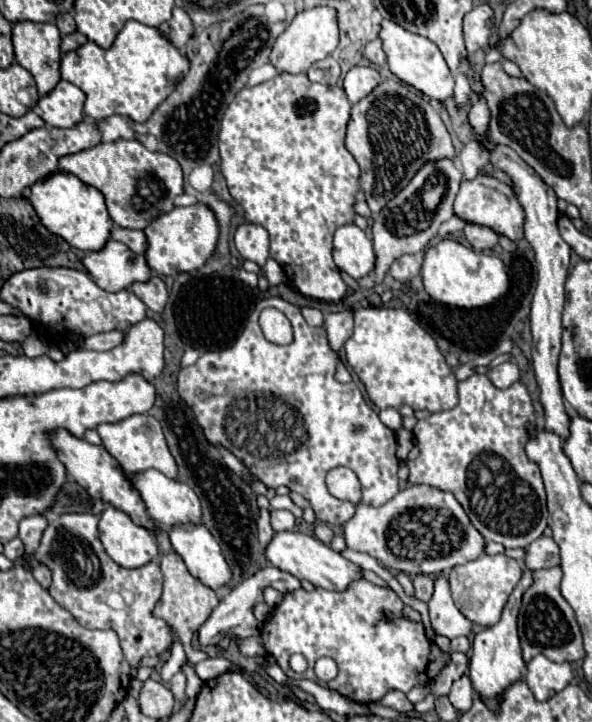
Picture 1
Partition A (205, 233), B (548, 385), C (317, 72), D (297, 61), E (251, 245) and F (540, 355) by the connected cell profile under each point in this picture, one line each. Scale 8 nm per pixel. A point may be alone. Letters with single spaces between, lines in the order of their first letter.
A
B F
C
D
E

